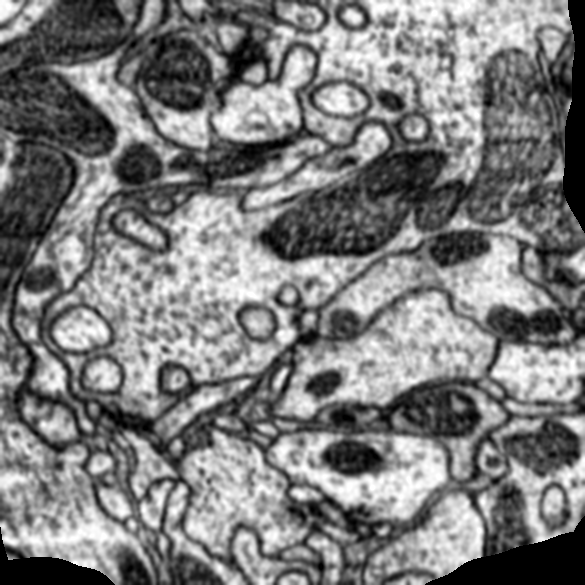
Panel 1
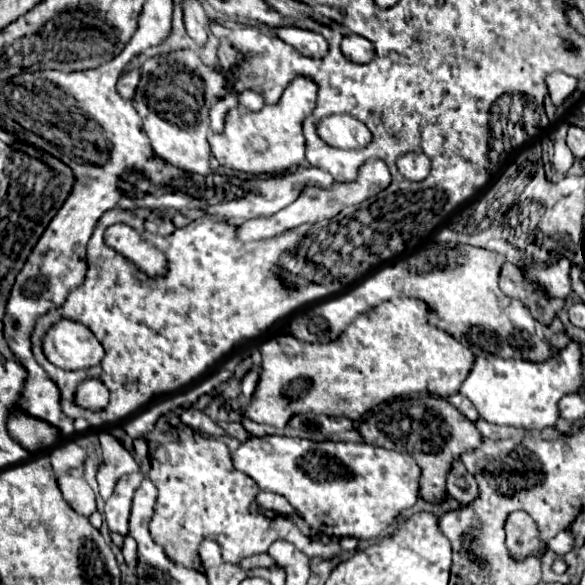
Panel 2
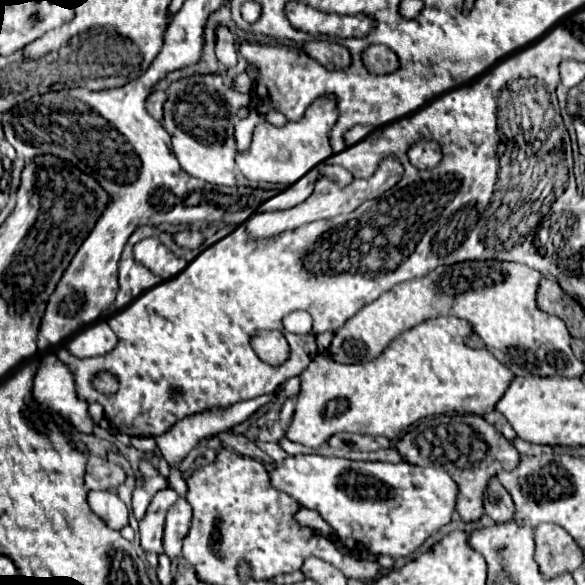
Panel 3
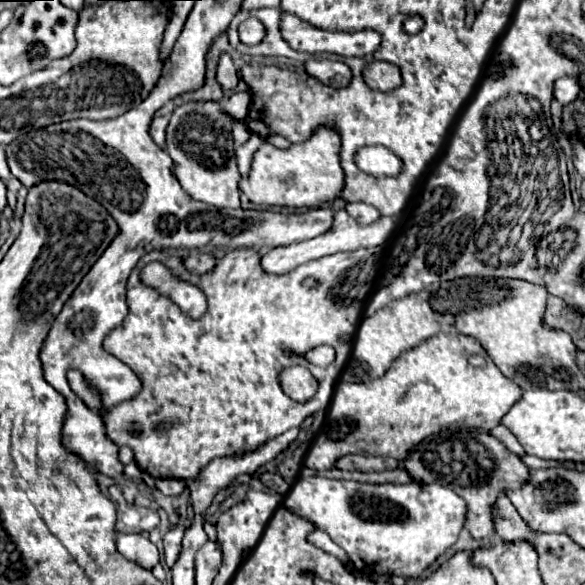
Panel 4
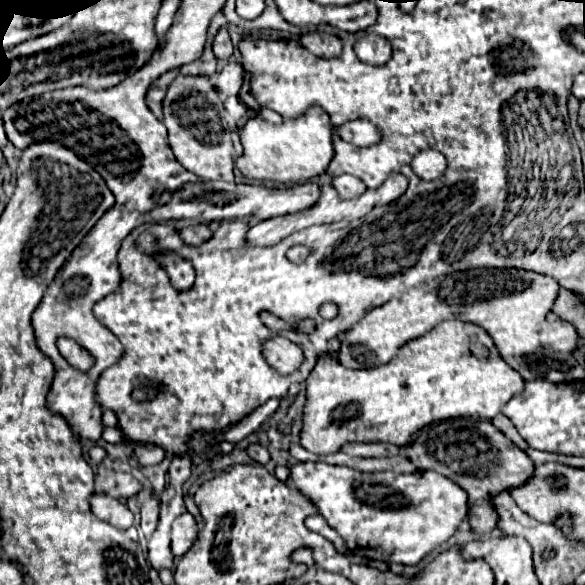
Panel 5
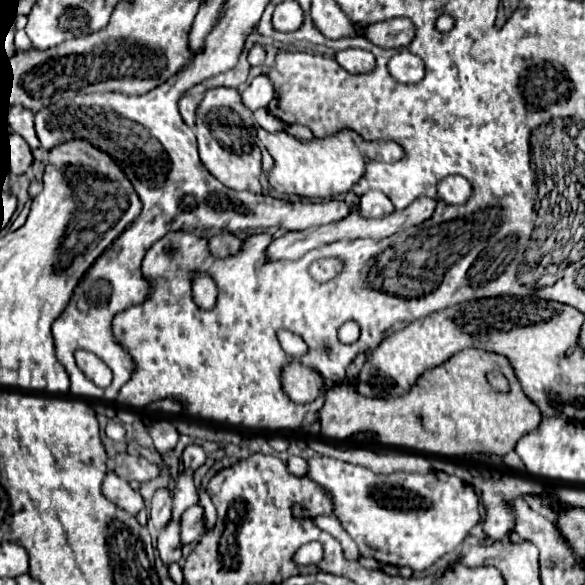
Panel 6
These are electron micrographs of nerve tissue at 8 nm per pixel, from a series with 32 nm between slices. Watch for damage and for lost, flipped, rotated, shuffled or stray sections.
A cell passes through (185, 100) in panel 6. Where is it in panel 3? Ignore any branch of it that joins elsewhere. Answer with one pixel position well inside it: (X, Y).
(155, 104)

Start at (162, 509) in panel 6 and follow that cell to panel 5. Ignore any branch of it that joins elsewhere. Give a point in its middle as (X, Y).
(150, 510)

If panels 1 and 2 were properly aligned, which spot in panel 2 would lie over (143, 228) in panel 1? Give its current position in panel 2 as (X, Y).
(137, 247)

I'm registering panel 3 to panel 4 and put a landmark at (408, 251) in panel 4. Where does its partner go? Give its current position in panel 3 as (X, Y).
(418, 236)

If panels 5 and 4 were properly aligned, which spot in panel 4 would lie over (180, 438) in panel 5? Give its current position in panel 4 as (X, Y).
(201, 470)

